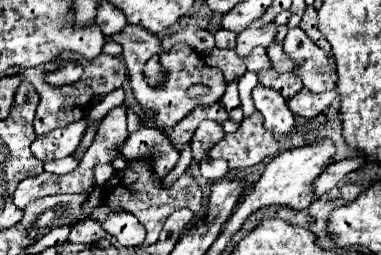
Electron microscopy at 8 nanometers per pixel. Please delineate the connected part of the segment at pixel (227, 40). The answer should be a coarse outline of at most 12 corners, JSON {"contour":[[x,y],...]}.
{"contour":[[218,30],[214,34],[218,48],[236,46],[236,34],[230,30]]}

